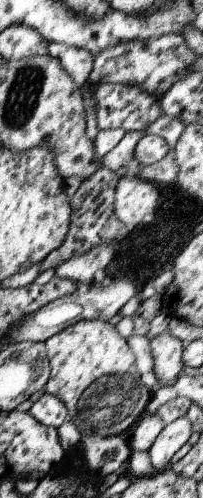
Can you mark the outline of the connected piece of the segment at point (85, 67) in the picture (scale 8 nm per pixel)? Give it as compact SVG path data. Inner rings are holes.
M52 42L48 43L48 55L60 61L79 88L89 81L94 56L86 49Z

